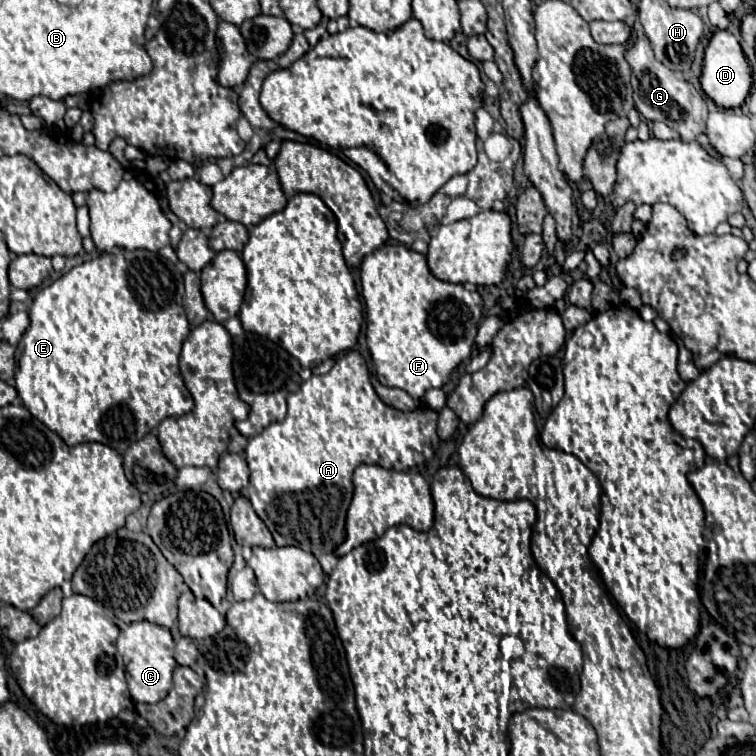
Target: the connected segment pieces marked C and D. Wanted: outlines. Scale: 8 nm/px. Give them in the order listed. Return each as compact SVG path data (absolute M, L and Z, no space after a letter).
M146 620L142 622L132 622L126 630L120 632L118 642L116 642L118 652L124 658L126 666L126 680L128 680L128 690L134 702L146 702L146 704L156 704L168 696L172 690L172 672L176 668L174 660L174 640L168 628L150 624Z
M716 30L714 36L710 38L710 42L706 46L706 54L704 54L704 68L702 68L702 76L700 76L702 90L706 92L706 96L710 100L716 102L716 106L722 106L722 108L742 106L742 102L746 100L750 86L752 86L752 74L746 66L748 66L748 60L744 58L744 52L742 52L738 40L734 38L734 34L728 30Z

